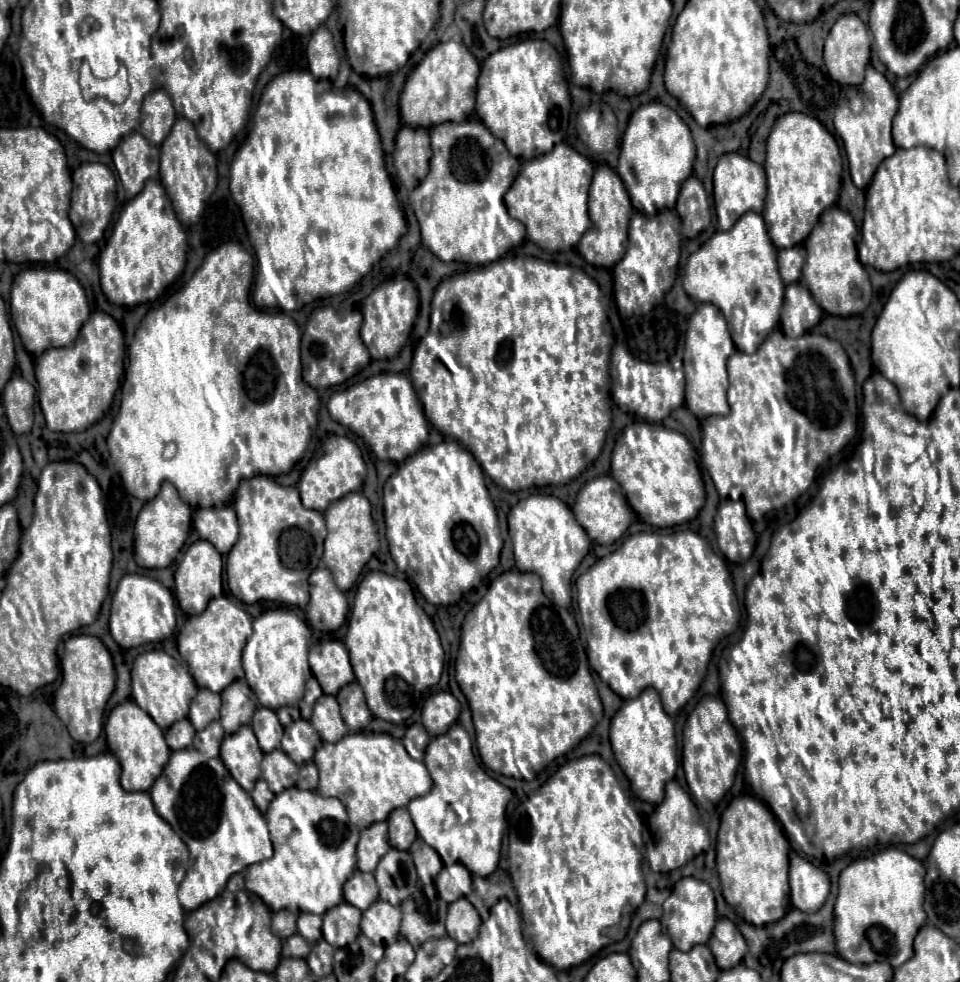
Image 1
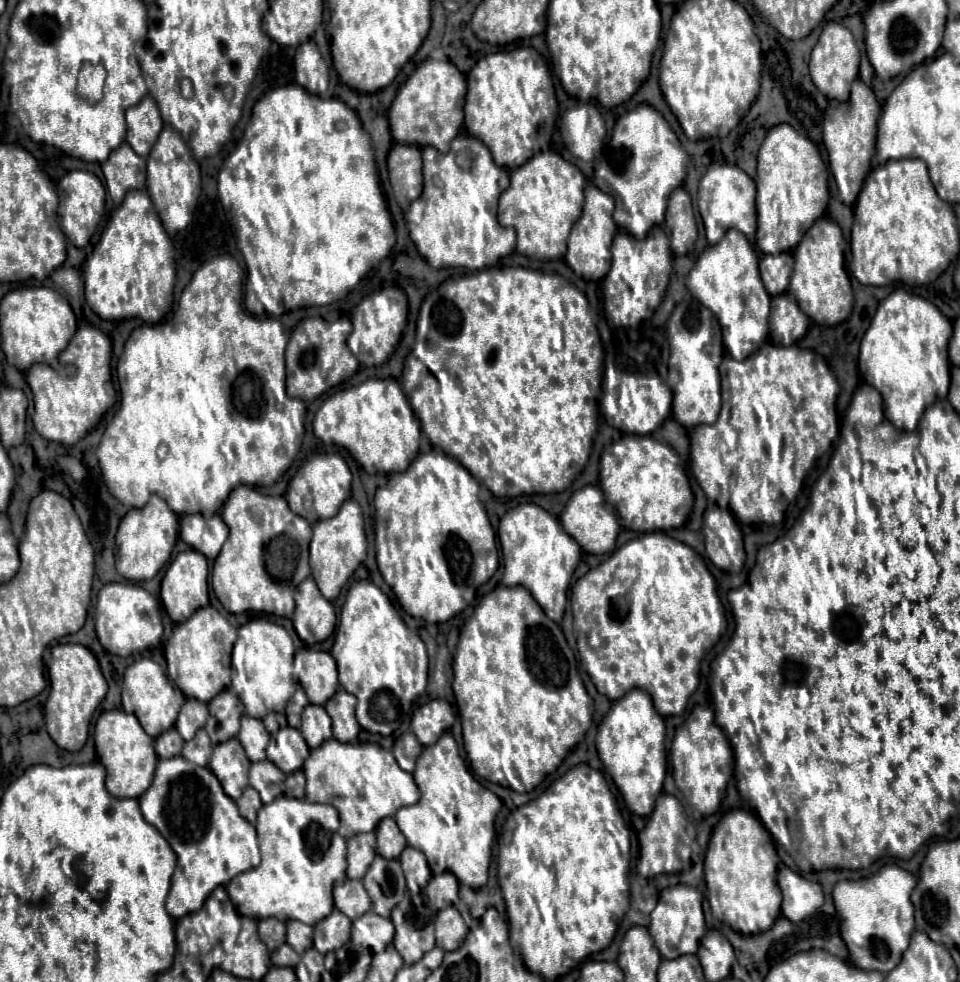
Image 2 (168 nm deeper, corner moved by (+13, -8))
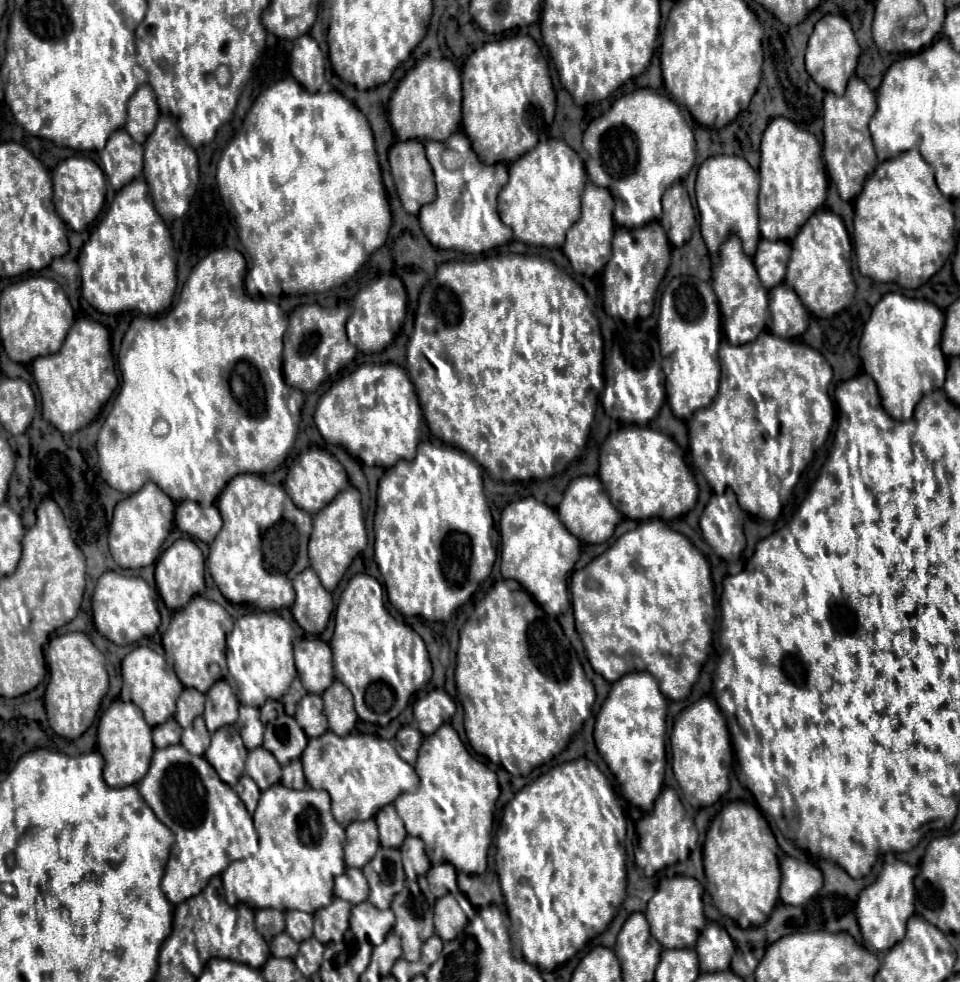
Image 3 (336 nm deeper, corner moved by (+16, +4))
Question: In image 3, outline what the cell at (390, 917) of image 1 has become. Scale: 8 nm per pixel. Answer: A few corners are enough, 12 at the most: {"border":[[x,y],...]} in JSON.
{"border":[[362,901],[352,907],[350,931],[380,945],[394,927],[392,909]]}

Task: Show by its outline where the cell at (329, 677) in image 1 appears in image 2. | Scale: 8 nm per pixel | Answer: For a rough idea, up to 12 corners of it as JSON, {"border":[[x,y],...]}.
{"border":[[299,649],[293,673],[313,705],[339,687],[327,651]]}

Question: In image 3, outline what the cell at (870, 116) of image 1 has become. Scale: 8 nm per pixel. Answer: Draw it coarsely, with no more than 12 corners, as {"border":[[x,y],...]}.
{"border":[[872,89],[823,100],[824,163],[844,201],[876,169]]}

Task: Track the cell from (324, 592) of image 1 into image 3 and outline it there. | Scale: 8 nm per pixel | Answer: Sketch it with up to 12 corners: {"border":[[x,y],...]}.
{"border":[[310,567],[296,575],[292,615],[320,635],[334,609],[332,595]]}

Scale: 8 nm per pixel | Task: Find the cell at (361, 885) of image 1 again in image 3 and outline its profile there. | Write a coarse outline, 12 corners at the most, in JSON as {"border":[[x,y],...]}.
{"border":[[346,869],[334,881],[334,895],[352,905],[366,901],[362,869]]}

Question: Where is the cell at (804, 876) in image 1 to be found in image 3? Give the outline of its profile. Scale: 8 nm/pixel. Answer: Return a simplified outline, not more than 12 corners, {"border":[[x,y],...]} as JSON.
{"border":[[786,857],[780,869],[780,901],[802,905],[822,887],[822,871]]}

